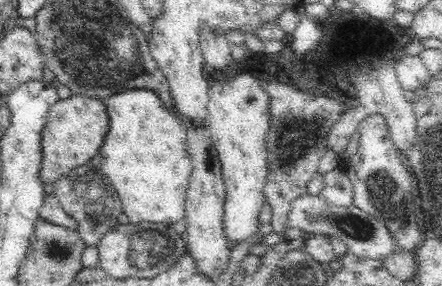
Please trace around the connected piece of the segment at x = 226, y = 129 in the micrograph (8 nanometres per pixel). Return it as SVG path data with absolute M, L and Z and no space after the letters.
M248 73L213 82L208 96L205 127L210 131L211 144L219 155L226 189L222 226L224 226L224 236L234 247L240 242L249 240L251 236L261 235L264 232L259 224L259 214L266 202L265 140L270 130L270 96L262 90L260 82Z

